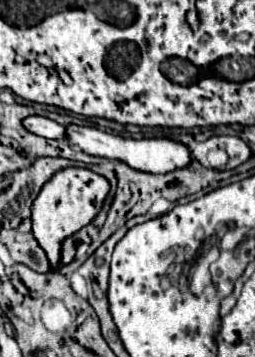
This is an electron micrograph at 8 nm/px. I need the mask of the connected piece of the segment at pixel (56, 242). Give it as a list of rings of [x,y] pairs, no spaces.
[[[68,167],[68,169],[58,171],[42,187],[42,191],[38,193],[32,205],[32,231],[40,247],[46,251],[50,265],[54,269],[60,263],[60,243],[96,217],[108,191],[110,191],[110,185],[104,177],[92,173],[90,169],[80,169],[80,167]]]

